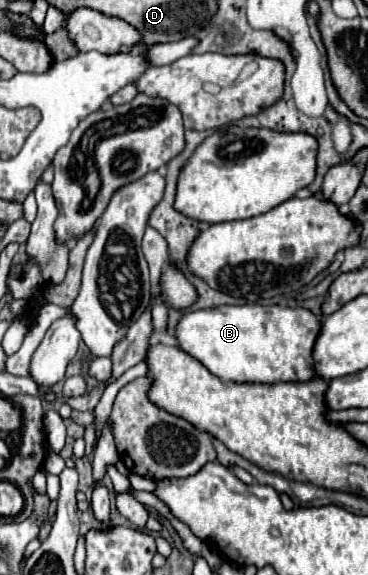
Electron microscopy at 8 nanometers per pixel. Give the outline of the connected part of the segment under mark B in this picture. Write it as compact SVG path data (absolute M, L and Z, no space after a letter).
M245 304L245 306L217 306L207 310L185 312L177 322L175 338L183 352L197 358L211 374L219 376L221 380L271 384L271 382L289 382L289 380L305 382L315 376L311 350L319 330L321 330L319 320L315 318L313 312L305 308Z

